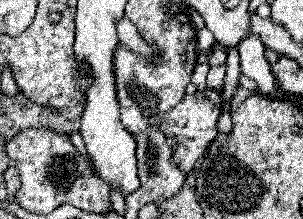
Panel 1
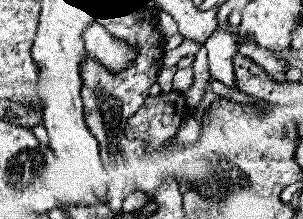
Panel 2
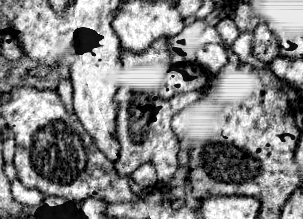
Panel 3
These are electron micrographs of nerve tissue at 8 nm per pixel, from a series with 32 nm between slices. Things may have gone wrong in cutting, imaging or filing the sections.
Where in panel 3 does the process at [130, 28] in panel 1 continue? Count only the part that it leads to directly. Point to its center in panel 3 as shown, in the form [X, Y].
[138, 23]

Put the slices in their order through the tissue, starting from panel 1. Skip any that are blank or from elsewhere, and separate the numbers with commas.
1, 2, 3

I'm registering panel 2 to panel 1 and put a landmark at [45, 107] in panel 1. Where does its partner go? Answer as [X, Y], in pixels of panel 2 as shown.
[11, 105]

